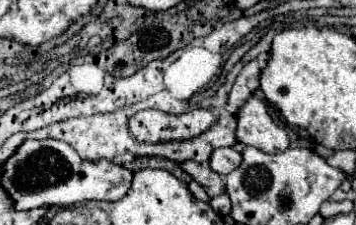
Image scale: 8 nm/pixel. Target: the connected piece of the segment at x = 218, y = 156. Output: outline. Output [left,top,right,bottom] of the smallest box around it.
[210,148,242,176]

